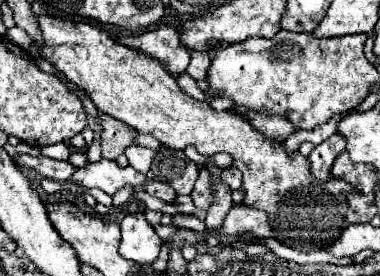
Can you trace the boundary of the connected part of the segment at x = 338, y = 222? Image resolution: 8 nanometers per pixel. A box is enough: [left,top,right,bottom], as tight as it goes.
[37,16,357,254]

